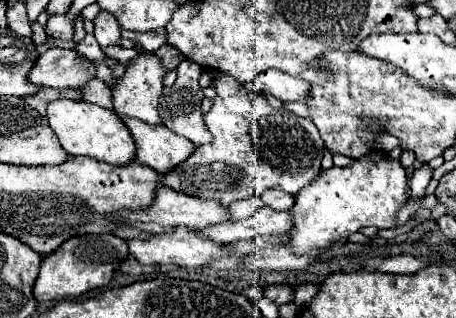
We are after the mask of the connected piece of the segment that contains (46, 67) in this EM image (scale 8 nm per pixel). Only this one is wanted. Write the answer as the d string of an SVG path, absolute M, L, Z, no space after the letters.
M51 48L41 54L29 74L29 80L51 88L81 88L95 78L97 64L77 50Z

